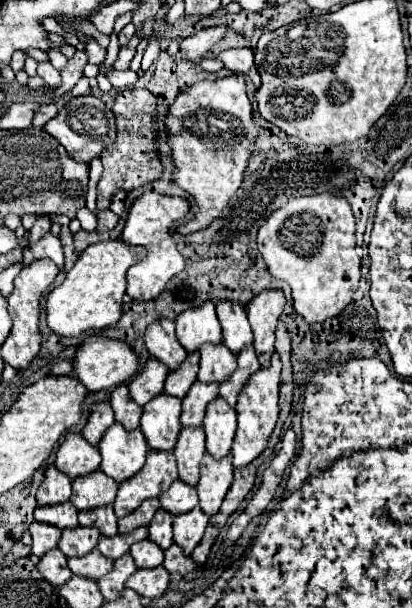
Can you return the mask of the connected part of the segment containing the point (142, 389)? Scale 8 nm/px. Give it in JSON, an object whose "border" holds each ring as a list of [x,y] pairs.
{"border":[[[148,358],[144,362],[144,366],[140,368],[140,372],[128,384],[134,402],[144,406],[144,404],[148,404],[148,400],[158,396],[164,390],[164,380],[166,380],[168,372],[170,370],[166,368],[166,364],[162,364],[160,360]]]}

